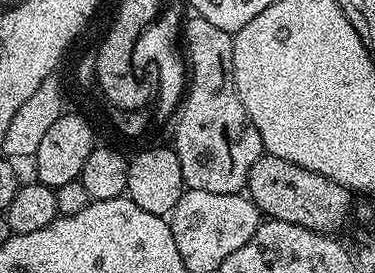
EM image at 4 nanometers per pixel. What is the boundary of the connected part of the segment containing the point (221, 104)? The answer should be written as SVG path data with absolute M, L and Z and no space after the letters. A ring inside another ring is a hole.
M192 17L192 20L189 18L183 24L182 43L186 48L190 78L187 80L184 98L176 115L178 121L172 147L182 166L183 181L189 190L239 194L247 186L250 166L265 152L261 134L250 121L249 114L238 97L236 83L232 79L232 41L233 36L229 32L218 29L218 25L210 25L210 21L205 19Z

